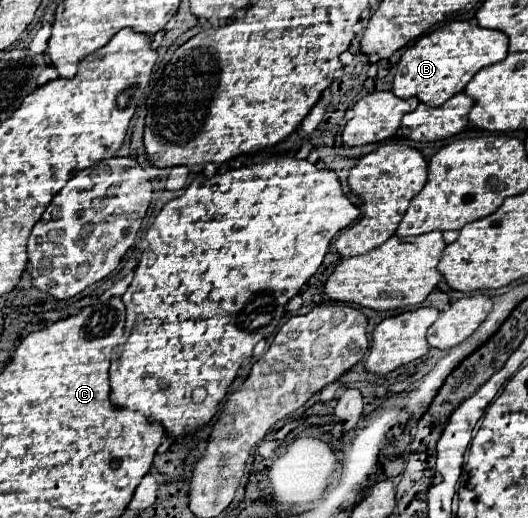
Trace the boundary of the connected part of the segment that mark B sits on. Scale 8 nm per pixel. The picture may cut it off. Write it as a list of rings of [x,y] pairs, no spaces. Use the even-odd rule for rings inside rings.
[[[451,21],[443,27],[425,33],[411,47],[405,49],[397,63],[393,81],[393,93],[397,97],[419,97],[419,101],[439,107],[455,93],[463,91],[471,77],[501,59],[507,57],[509,39],[499,29],[483,29],[469,21]]]

